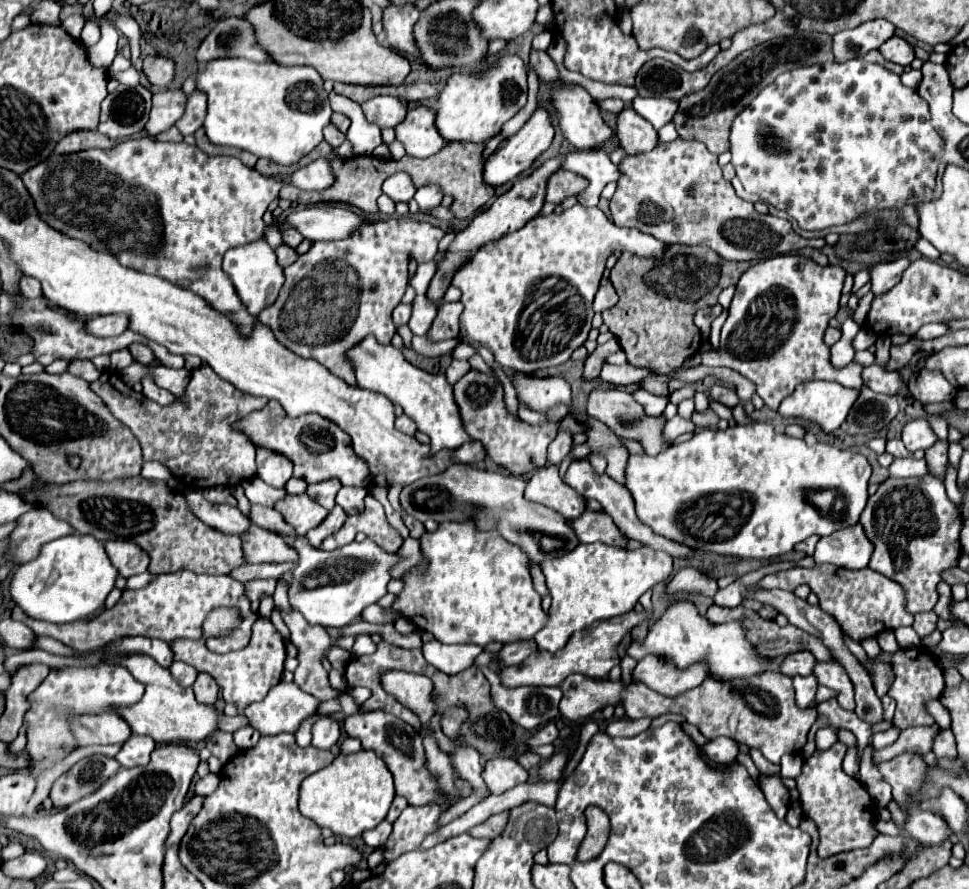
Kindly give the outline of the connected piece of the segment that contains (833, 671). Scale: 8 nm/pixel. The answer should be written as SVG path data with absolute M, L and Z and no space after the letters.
M831 659L831 661L817 661L813 675L817 677L819 685L825 685L829 689L837 691L837 703L841 705L841 709L845 711L853 711L855 709L855 701L853 701L853 683L847 677L847 673L843 671L843 667Z

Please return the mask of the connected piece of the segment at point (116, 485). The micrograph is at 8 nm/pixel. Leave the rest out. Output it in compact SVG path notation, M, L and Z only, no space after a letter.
M129 477L127 481L73 481L67 485L45 485L41 493L37 493L41 507L49 509L61 521L67 521L77 533L93 535L99 541L131 541L139 545L143 551L149 553L149 573L173 573L181 569L189 569L193 573L207 573L207 575L227 575L231 569L243 565L243 549L241 539L219 533L209 525L201 523L185 505L185 497L181 493L171 493L165 483L157 479L145 477Z

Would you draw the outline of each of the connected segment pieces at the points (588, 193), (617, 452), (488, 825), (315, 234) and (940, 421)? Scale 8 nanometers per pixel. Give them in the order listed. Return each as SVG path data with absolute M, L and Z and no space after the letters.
M589 149L589 151L573 151L565 155L565 161L561 169L573 171L589 181L587 189L577 195L577 201L583 207L595 207L598 205L601 191L609 181L619 179L619 169L613 165L605 151L601 149Z
M587 417L587 423L589 423L589 445L591 445L591 451L599 451L607 457L607 475L611 475L615 481L623 483L625 475L623 475L623 469L625 469L625 463L627 463L627 449L623 445L623 439L619 439L615 433L611 433L603 423Z
M507 811L495 815L495 817L489 817L485 823L473 827L471 829L471 837L487 837L487 839L499 837L499 833L503 831L505 823L507 823Z
M315 205L299 211L289 211L279 225L279 231L299 229L299 233L309 241L335 241L349 237L349 233L361 223L365 221L347 209Z
M939 414L936 415L928 415L926 417L928 422L930 423L934 433L941 440L947 441L948 437L948 423L944 418L942 418Z

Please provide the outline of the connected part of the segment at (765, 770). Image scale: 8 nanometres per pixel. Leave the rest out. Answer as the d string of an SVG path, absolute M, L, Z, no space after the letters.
M751 751L751 759L753 759L753 763L757 765L757 769L761 771L761 775L765 775L765 777L779 775L779 765L769 763L769 761L761 755L761 751Z

